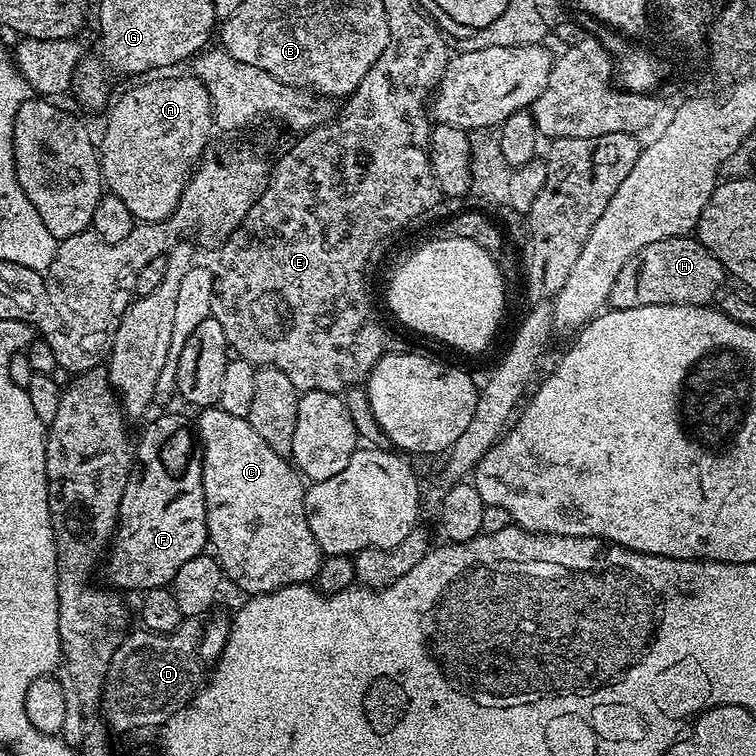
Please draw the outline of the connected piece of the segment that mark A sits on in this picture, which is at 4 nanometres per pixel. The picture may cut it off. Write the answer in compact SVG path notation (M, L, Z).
M164 74L161 80L148 80L143 82L136 82L129 92L124 92L120 96L120 101L111 105L110 111L107 113L108 125L104 128L104 141L99 141L98 155L100 158L100 170L102 173L103 183L106 185L107 191L111 195L122 198L122 202L126 202L126 206L130 209L130 214L135 216L137 221L147 222L150 220L166 220L171 216L172 212L178 206L178 202L184 193L184 187L188 185L192 178L193 172L196 171L198 165L201 163L202 157L205 155L204 147L208 144L208 139L214 133L214 121L212 118L212 95L208 93L208 87L198 79L195 75L188 74L188 76L172 76L176 74Z

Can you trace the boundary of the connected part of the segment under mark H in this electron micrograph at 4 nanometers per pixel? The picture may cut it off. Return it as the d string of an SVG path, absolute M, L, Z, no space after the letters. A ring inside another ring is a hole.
M691 235L675 236L662 242L650 242L638 250L638 254L630 257L626 266L618 270L618 278L614 278L608 304L612 308L636 308L642 303L708 306L717 299L724 280L726 273L718 258L714 258L714 254L710 254L710 250L706 250L699 239ZM648 288L652 288L652 292L648 292Z

